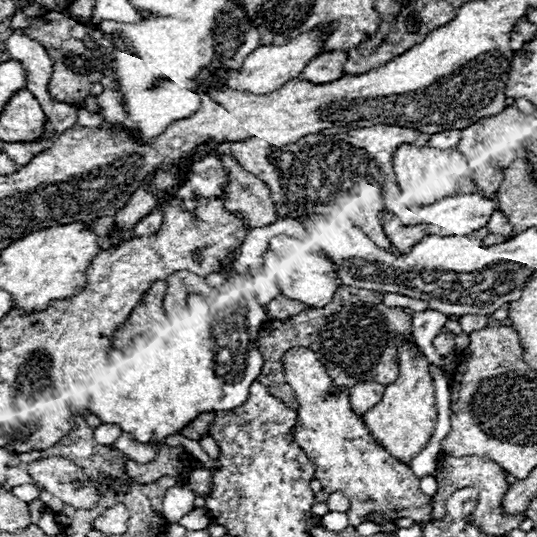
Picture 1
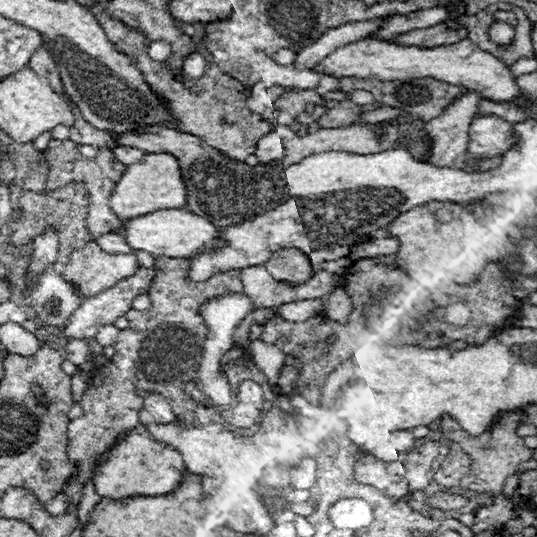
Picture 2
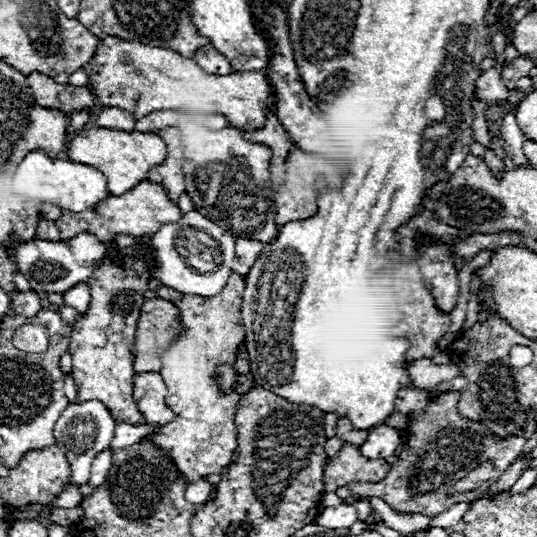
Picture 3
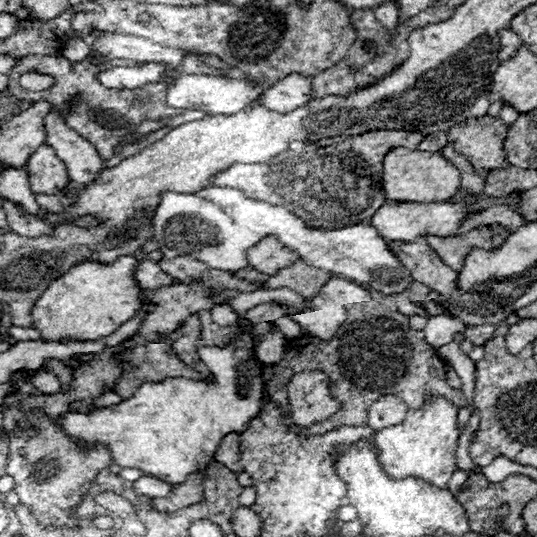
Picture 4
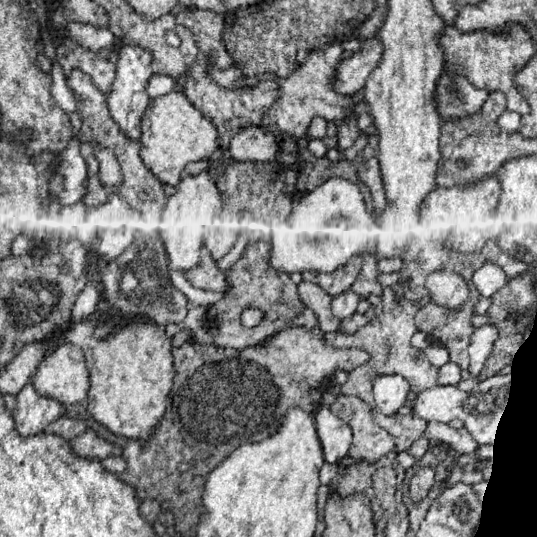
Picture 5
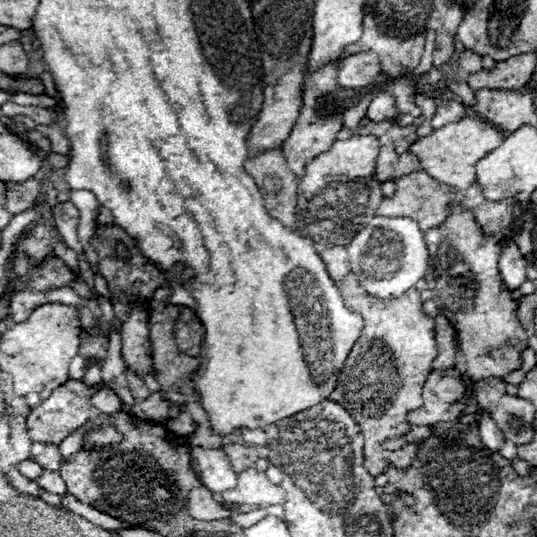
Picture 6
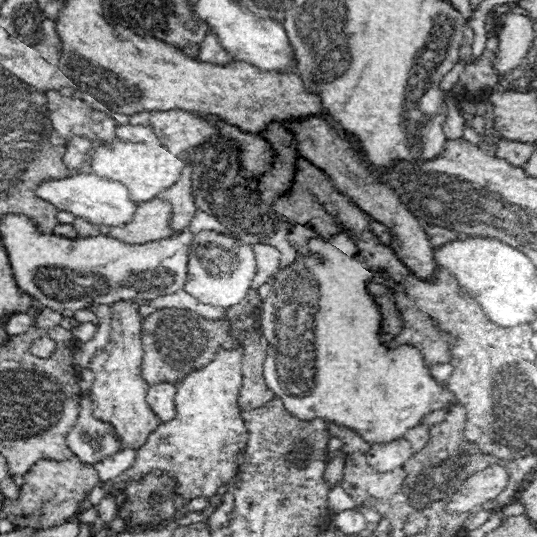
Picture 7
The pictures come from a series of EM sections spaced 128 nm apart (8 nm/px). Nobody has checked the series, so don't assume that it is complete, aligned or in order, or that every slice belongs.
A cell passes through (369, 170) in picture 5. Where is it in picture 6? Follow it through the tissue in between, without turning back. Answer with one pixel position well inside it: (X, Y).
(433, 411)

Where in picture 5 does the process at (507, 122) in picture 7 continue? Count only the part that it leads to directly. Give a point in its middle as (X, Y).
(32, 413)

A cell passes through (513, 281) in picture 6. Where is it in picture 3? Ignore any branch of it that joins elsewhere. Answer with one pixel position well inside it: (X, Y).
(79, 297)

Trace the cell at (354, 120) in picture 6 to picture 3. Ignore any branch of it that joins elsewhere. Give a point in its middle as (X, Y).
(217, 122)

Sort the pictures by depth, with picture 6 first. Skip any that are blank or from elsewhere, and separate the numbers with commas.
6, 3, 7, 1, 4, 2, 5

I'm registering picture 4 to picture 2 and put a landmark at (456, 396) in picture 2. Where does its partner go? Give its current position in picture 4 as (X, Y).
(87, 448)

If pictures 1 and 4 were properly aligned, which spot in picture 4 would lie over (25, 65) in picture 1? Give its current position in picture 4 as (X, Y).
(36, 115)

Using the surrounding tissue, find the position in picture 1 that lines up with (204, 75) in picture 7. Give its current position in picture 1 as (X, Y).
(351, 89)

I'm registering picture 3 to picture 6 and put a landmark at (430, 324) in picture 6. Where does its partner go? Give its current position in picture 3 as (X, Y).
(153, 323)

